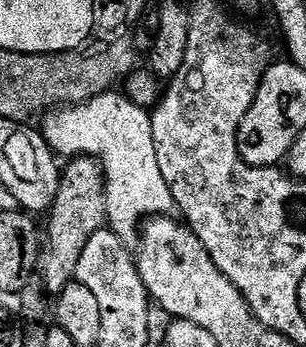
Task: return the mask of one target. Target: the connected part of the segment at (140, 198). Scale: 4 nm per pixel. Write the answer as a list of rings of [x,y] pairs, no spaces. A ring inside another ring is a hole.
[[[113,89],[89,103],[49,110],[43,116],[42,134],[57,156],[100,160],[100,166],[104,168],[107,226],[123,243],[132,245],[139,240],[145,220],[158,215],[171,216],[176,211],[176,202],[158,165],[151,114],[127,94],[120,92],[119,95],[118,92]]]

